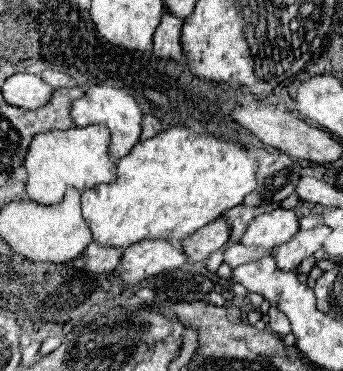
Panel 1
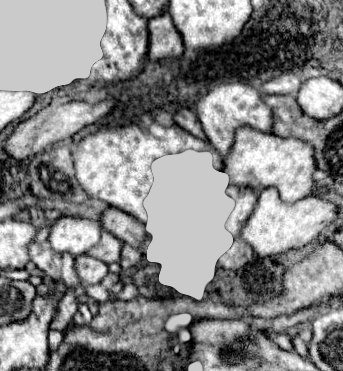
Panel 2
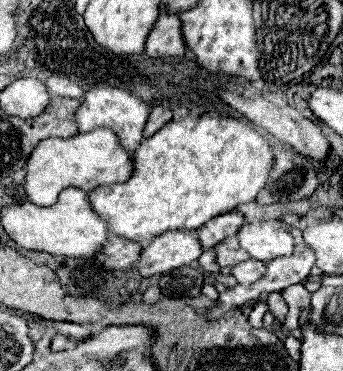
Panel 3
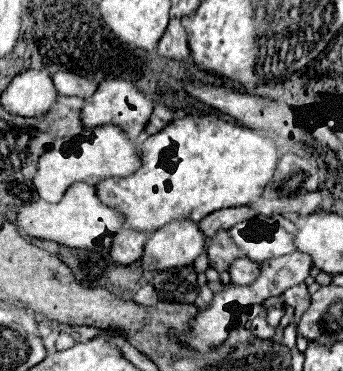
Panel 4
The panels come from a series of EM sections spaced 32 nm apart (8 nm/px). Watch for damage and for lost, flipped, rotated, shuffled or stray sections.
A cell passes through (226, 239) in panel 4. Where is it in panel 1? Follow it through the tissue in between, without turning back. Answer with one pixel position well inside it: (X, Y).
(239, 256)

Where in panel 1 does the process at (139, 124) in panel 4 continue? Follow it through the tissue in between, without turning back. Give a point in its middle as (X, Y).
(105, 106)

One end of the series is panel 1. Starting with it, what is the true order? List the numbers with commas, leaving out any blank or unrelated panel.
1, 2, 3, 4

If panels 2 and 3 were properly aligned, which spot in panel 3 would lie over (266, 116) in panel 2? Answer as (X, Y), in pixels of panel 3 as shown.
(78, 118)

